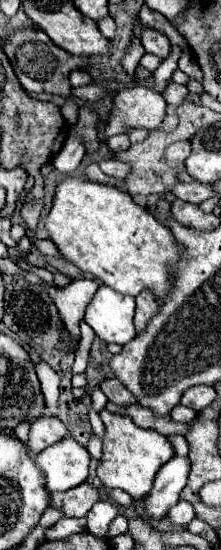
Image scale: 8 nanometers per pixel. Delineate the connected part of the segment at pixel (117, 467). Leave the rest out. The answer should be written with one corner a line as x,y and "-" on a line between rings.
102,408
100,418
104,422
104,450
96,468
98,478
104,486
120,488
138,500
148,494
156,472
174,456
174,450
166,436
158,434
156,430
138,428
130,416
114,414
108,408

